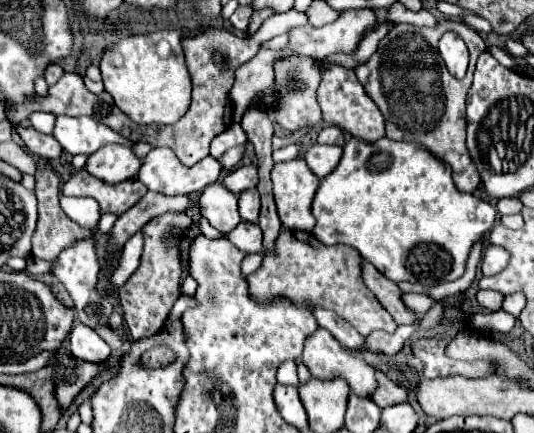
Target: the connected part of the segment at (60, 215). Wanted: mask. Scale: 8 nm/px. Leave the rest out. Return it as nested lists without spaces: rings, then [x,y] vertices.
[[[41,169],[35,173],[37,179],[37,201],[39,201],[39,223],[37,223],[37,231],[33,235],[33,255],[41,257],[41,259],[55,259],[67,245],[71,245],[75,241],[75,237],[85,237],[85,235],[93,235],[93,231],[79,227],[75,221],[71,221],[65,211],[59,205],[59,176],[51,169]]]

